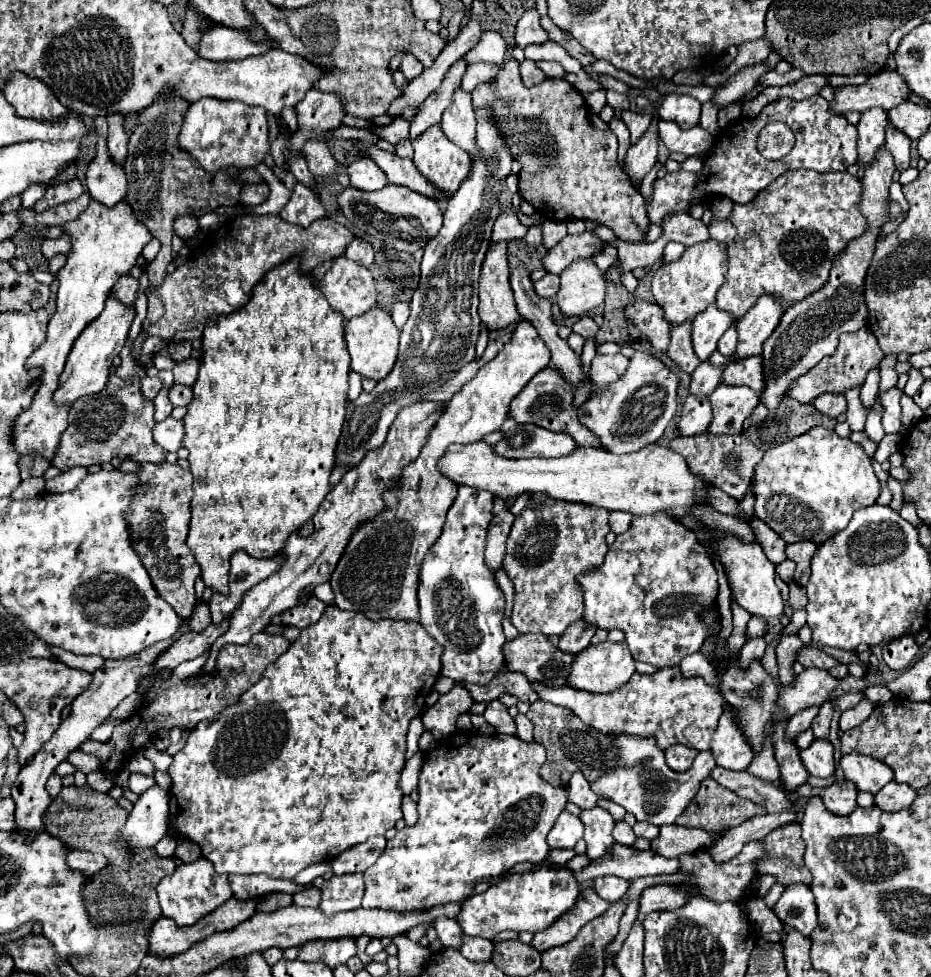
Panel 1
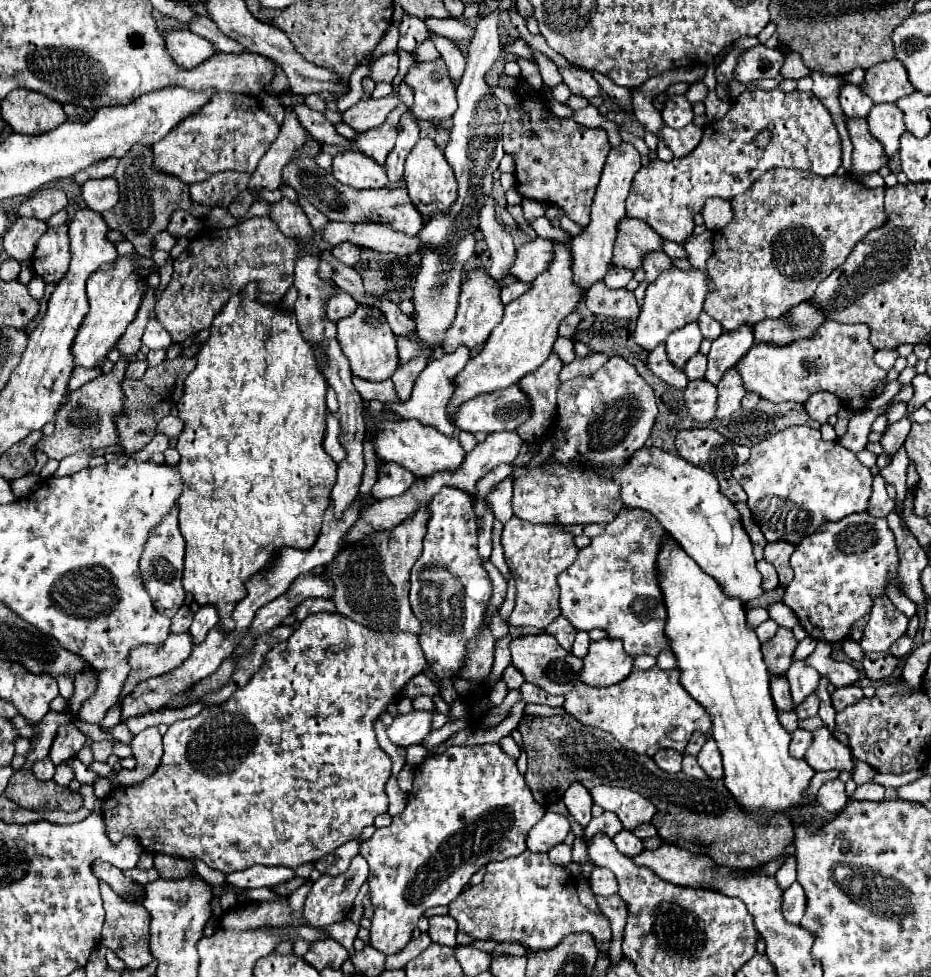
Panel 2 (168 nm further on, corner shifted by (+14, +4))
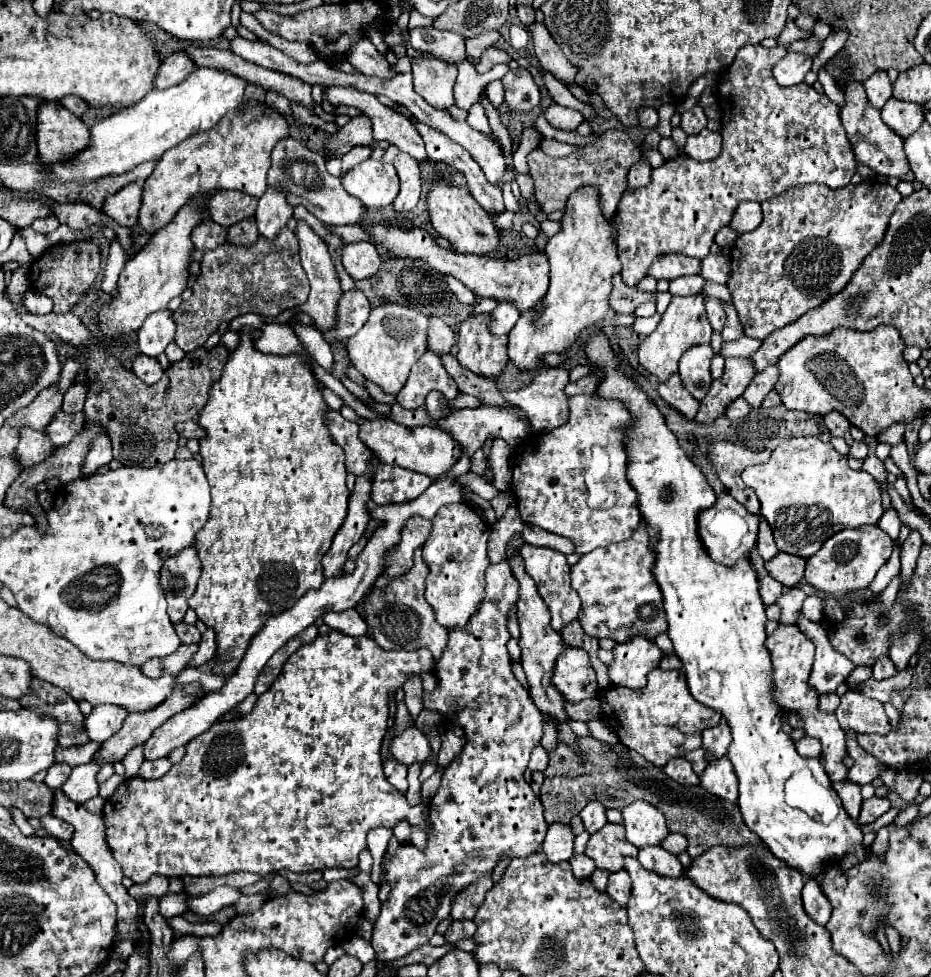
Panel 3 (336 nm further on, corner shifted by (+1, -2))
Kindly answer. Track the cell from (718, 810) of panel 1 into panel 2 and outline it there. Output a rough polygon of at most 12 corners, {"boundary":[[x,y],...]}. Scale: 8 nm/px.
{"boundary":[[572,716],[518,730],[542,806],[628,788],[664,842],[716,864],[782,856],[792,824],[744,818],[722,780],[668,774]]}

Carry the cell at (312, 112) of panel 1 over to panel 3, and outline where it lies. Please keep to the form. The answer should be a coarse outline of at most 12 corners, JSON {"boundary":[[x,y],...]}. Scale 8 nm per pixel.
{"boundary":[[275,186],[259,198],[259,234],[273,240],[293,208]]}

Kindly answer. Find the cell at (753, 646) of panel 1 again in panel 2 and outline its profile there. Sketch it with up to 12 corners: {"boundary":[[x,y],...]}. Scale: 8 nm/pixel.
{"boundary":[[750,608],[748,624],[752,628],[768,620],[766,608]]}

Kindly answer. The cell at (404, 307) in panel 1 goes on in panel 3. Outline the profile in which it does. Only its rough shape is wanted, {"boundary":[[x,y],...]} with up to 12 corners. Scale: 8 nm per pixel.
{"boundary":[[437,316],[429,318],[427,348],[445,354],[455,344],[453,330]]}

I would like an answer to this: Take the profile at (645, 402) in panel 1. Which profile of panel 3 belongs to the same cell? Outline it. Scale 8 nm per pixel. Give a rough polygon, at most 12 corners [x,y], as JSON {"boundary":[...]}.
{"boundary":[[569,398],[567,424],[515,450],[525,524],[575,552],[641,522],[617,398]]}

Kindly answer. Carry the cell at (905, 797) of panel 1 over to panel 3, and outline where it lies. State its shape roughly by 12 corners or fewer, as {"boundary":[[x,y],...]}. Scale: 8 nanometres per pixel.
{"boundary":[[889,798],[863,800],[859,824],[875,822],[891,808]]}

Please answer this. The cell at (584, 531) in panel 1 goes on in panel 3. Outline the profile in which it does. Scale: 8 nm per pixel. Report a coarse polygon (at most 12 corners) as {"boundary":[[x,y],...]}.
{"boundary":[[523,544],[525,572],[559,632],[581,606],[567,556]]}

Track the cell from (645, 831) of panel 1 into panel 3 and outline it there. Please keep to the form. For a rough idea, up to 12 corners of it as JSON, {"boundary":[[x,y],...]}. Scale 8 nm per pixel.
{"boundary":[[669,834],[661,842],[671,854],[687,848],[687,840],[681,834]]}

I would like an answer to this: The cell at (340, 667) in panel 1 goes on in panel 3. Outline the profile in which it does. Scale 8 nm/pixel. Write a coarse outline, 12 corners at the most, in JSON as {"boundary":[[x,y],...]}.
{"boundary":[[319,634],[105,802],[133,882],[353,868],[427,648]]}

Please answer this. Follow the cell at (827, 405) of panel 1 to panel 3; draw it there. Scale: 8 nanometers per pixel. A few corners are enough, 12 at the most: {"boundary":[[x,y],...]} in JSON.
{"boundary":[[837,410],[825,414],[833,436],[843,436],[851,424]]}

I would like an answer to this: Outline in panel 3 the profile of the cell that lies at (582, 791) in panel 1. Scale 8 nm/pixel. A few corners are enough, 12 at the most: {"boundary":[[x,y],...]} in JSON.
{"boundary":[[599,800],[587,802],[579,812],[585,830],[595,834],[607,824]]}

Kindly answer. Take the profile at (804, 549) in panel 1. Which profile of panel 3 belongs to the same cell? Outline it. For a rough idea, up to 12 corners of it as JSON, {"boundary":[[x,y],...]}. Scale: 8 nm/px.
{"boundary":[[779,552],[765,562],[771,576],[795,588],[803,580],[805,560]]}

